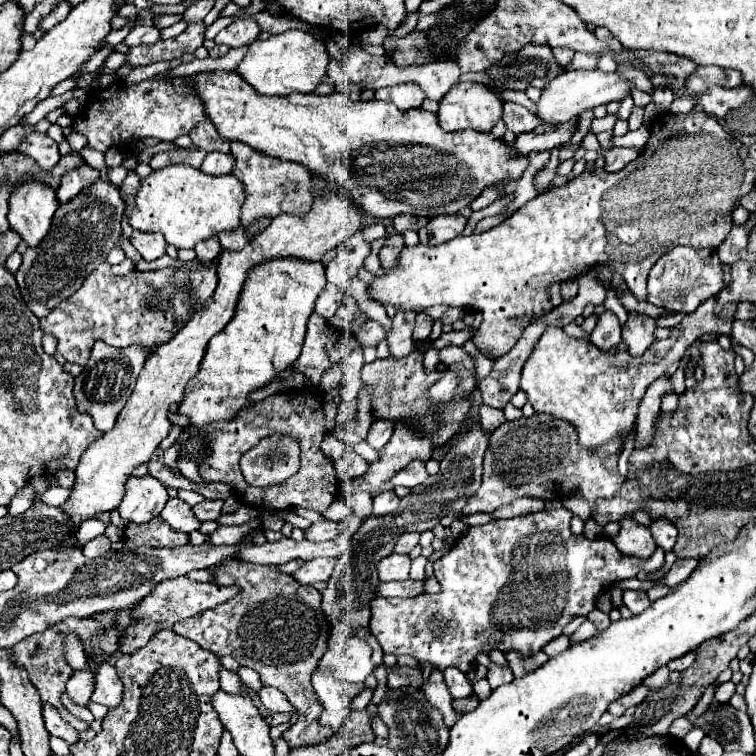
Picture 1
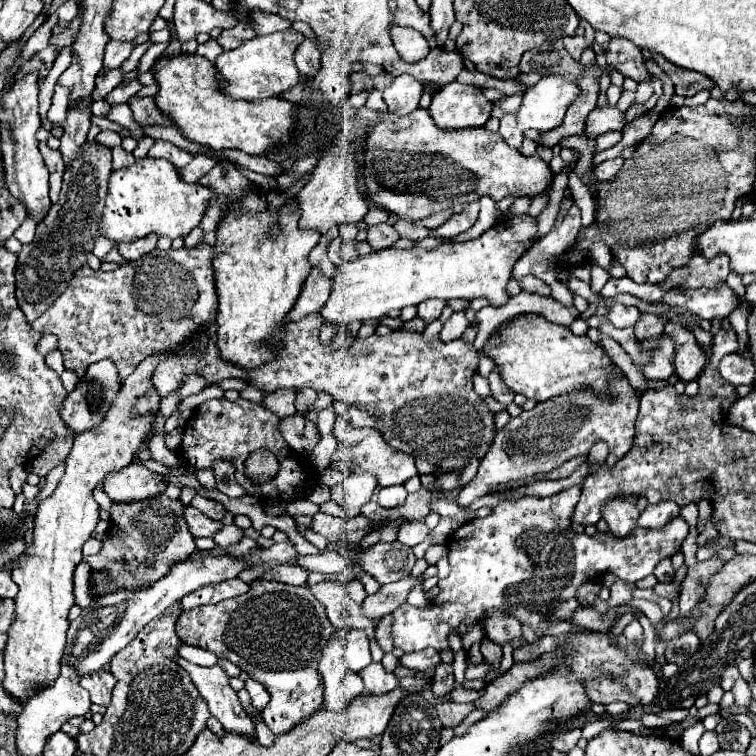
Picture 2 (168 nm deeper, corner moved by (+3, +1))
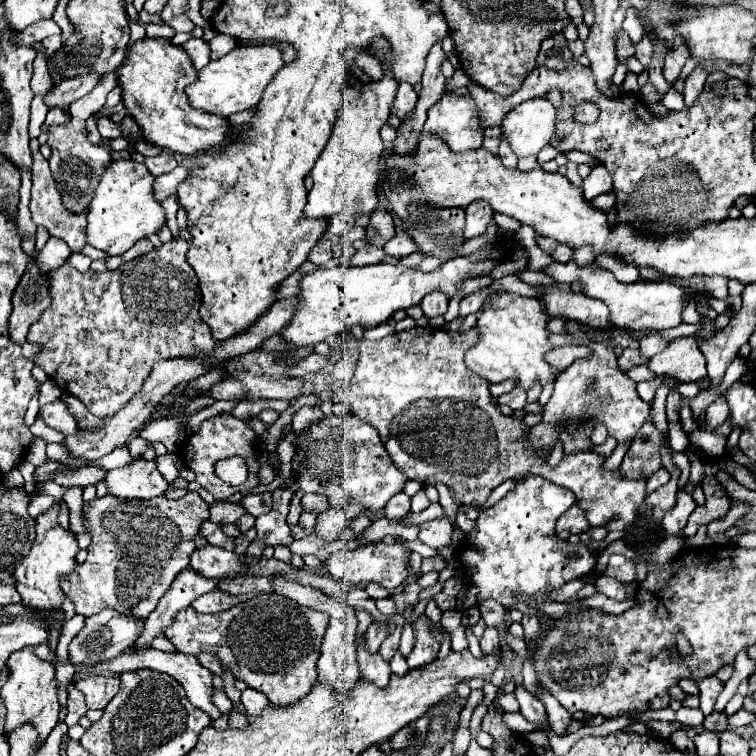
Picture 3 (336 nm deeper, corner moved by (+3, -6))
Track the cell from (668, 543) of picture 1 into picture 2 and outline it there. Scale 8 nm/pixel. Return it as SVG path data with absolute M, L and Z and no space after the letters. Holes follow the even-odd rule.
M662 501L658 505L648 505L646 511L638 519L638 527L644 529L662 529L666 523L670 523L674 517L678 517L680 507L674 505L674 501Z

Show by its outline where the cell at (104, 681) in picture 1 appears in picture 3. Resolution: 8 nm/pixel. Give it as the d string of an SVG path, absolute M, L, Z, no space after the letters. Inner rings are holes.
M90 676L74 682L78 690L84 692L86 696L86 706L90 710L102 710L110 698L118 692L120 688L120 678L118 676Z

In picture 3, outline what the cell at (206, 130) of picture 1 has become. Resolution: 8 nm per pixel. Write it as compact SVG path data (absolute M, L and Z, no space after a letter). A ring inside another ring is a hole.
M102 116L102 118L98 120L98 132L100 132L102 138L116 138L116 136L122 136L118 124L112 122L108 116Z

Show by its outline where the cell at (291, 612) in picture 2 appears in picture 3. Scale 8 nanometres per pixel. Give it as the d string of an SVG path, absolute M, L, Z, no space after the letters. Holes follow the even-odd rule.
M262 594L260 598L238 604L220 614L200 614L192 606L180 610L164 636L178 652L194 654L210 652L230 668L234 678L244 680L250 688L268 696L274 706L294 704L310 692L318 678L316 662L322 638L328 626L328 614L296 604L280 594Z

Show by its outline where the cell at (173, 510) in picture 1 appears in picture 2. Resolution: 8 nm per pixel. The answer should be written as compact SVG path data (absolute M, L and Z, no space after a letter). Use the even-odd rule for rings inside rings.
M192 505L184 507L184 519L188 523L188 529L194 537L210 537L214 535L218 529L222 529L222 521L212 521L208 519L204 513L200 513L198 509L194 509Z

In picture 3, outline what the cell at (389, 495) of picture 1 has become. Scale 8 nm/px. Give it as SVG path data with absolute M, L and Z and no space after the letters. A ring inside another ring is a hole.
M398 492L396 496L392 496L384 508L384 514L388 520L396 520L402 518L410 512L410 498L404 492Z

